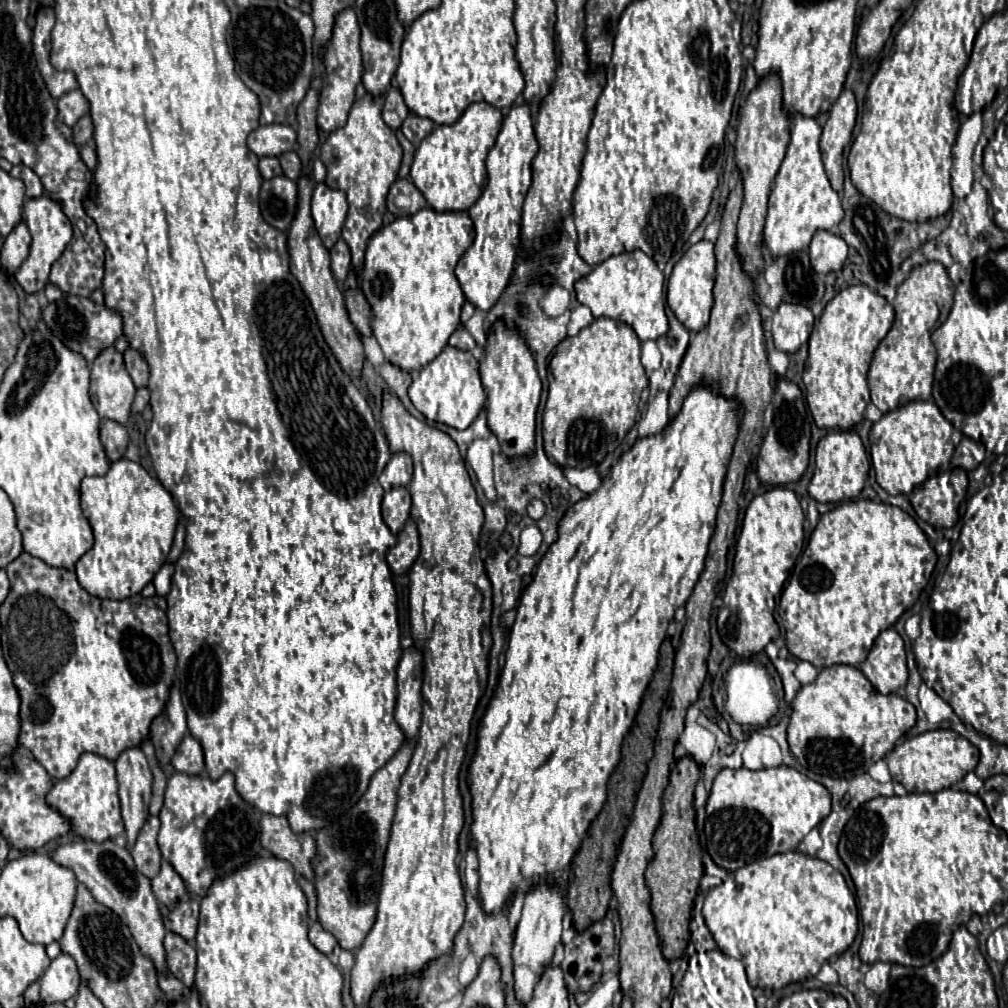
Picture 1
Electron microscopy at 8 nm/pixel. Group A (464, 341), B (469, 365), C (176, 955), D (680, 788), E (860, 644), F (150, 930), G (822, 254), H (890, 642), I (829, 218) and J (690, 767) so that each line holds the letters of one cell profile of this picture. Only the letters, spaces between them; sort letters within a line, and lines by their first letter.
A
B
C
D J
E
F
G
H
I

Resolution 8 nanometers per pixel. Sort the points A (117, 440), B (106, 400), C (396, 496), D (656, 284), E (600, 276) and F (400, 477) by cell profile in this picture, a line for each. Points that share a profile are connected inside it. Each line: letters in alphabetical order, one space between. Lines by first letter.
A
B
C
D E
F

